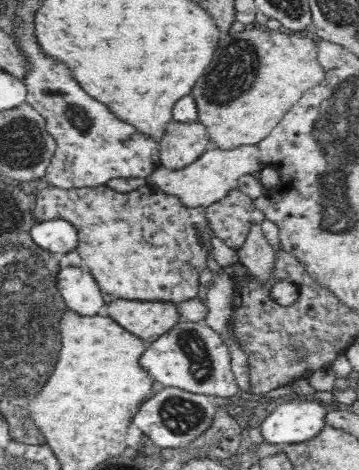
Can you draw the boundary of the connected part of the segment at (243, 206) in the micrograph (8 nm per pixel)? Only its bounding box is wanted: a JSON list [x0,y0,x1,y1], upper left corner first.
[205,188,265,251]

